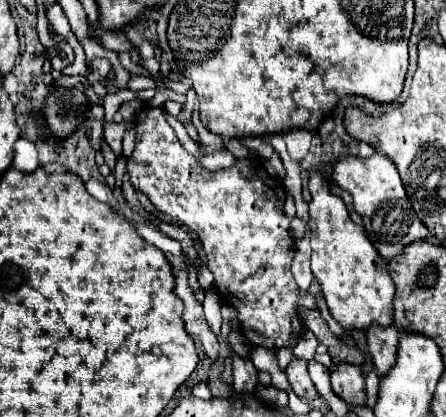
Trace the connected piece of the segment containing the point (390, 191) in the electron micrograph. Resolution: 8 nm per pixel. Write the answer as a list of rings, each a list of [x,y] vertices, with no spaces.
[[[373,153],[373,157],[369,157],[369,159],[359,159],[359,157],[339,159],[333,167],[331,179],[341,189],[351,193],[353,209],[361,215],[363,229],[365,229],[369,241],[373,243],[373,247],[385,261],[391,261],[393,257],[401,255],[405,245],[427,237],[427,233],[429,233],[427,227],[417,219],[417,215],[411,207],[411,201],[405,193],[405,187],[401,183],[401,177],[385,155]]]

